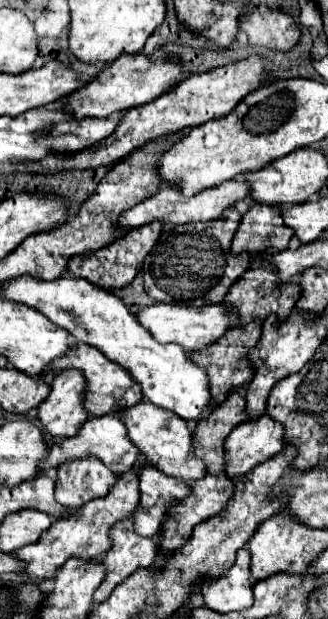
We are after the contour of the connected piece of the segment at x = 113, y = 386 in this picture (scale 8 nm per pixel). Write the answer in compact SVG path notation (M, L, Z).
M78 343L78 349L72 349L70 355L66 355L66 359L62 359L62 363L54 363L54 367L50 367L50 371L64 371L66 367L78 367L82 369L82 373L86 375L86 381L88 381L88 391L86 391L86 411L92 415L92 417L102 417L102 415L108 415L108 413L120 413L126 407L126 391L134 385L134 379L130 377L130 373L110 361L106 355L102 355L96 347L90 347L90 345L84 345L84 343Z

